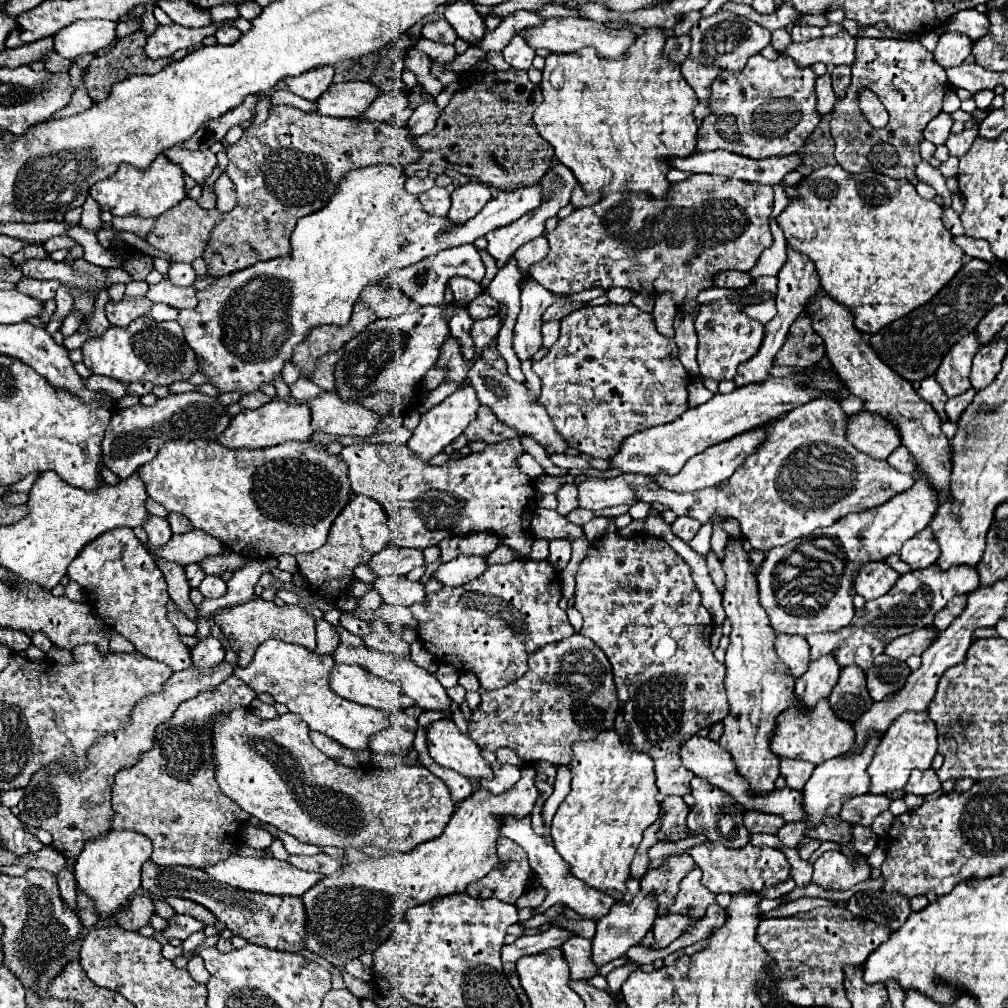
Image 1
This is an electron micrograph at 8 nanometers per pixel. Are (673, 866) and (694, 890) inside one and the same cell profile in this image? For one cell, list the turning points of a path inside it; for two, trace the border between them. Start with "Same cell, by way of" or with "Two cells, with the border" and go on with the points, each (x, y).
Two cells, with the border (670, 914), (669, 908), (675, 903), (676, 897), (680, 892), (680, 883), (697, 866)

